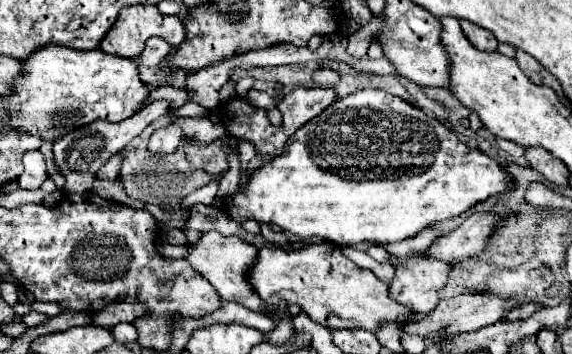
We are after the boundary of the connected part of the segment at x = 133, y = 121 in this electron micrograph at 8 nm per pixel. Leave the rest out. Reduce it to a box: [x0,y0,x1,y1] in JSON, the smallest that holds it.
[53,101,169,193]

